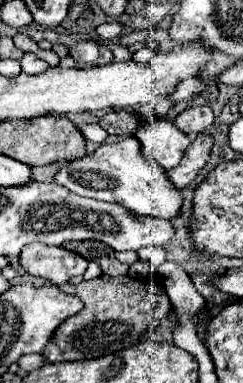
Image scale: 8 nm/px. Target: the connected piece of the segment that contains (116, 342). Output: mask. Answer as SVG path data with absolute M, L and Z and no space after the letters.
M98 276L80 284L62 284L62 292L82 298L84 310L68 318L56 332L52 342L42 352L48 362L66 362L66 360L86 360L114 354L126 348L136 346L144 340L144 334L152 332L162 318L172 310L170 298L158 278L152 280L134 280L130 276Z

